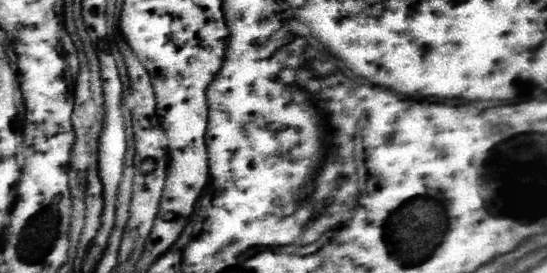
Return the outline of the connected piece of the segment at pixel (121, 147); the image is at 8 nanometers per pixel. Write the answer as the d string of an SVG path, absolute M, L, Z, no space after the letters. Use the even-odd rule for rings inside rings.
M108 110L104 116L104 126L98 142L98 176L104 188L104 210L102 210L102 226L94 236L96 246L106 246L112 224L114 224L114 204L116 190L122 178L124 168L124 152L126 152L126 134L124 120L120 110Z

